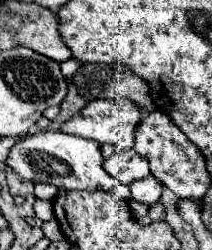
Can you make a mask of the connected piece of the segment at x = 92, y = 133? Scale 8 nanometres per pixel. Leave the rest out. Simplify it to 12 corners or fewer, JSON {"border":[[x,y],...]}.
{"border":[[94,99],[60,131],[130,149],[142,109]]}

